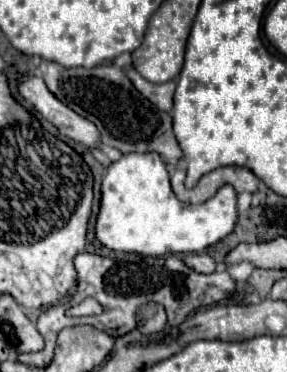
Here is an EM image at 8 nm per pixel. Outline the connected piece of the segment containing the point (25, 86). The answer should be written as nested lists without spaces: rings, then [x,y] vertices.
[[[25,74],[25,76],[19,78],[17,90],[63,136],[67,136],[67,138],[71,138],[75,142],[81,142],[81,144],[85,144],[89,148],[99,146],[99,132],[97,132],[95,124],[91,124],[87,118],[83,118],[77,112],[73,112],[71,108],[67,108],[63,102],[59,102],[49,92],[43,78]]]

